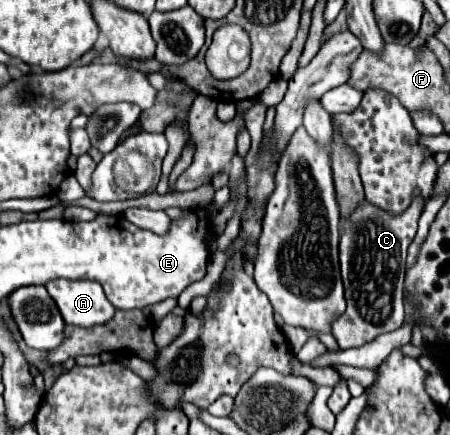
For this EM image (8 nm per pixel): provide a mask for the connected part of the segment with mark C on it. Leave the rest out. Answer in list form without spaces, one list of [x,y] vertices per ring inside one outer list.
[[[413,195],[413,203],[409,209],[405,209],[401,215],[389,215],[387,211],[381,211],[381,207],[371,207],[369,201],[363,201],[357,205],[357,209],[349,215],[349,219],[341,219],[341,237],[339,237],[339,257],[341,257],[341,277],[345,285],[345,299],[347,299],[347,311],[333,321],[331,331],[337,339],[341,349],[361,347],[369,341],[373,341],[381,333],[395,331],[403,325],[403,279],[405,279],[405,257],[407,247],[413,241],[417,233],[417,221],[425,207],[425,199],[421,195]]]

